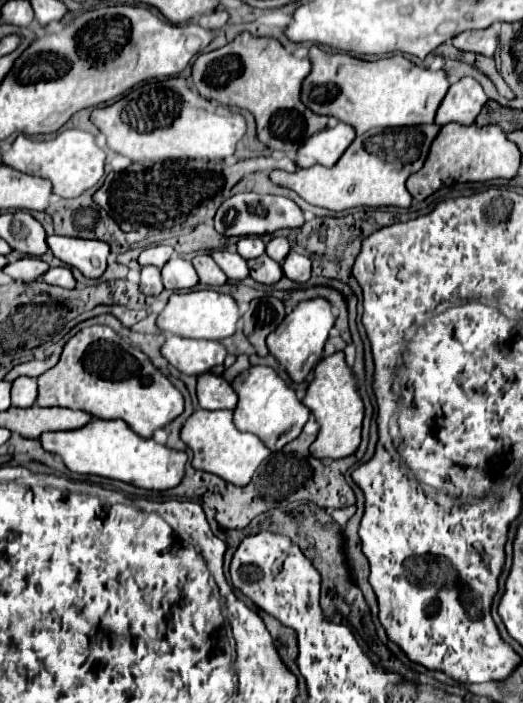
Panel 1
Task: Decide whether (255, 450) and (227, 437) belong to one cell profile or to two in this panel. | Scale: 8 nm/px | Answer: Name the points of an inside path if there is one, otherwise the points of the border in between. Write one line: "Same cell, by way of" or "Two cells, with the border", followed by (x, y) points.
Same cell, by way of (250, 455)

